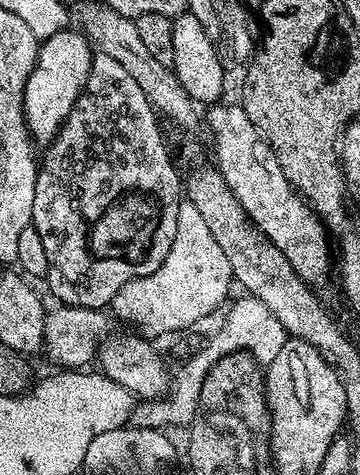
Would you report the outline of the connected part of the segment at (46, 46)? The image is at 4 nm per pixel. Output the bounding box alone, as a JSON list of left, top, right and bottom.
[24,28,93,143]

